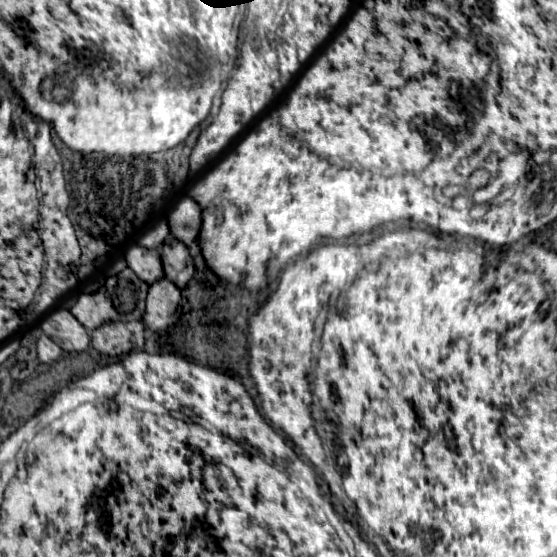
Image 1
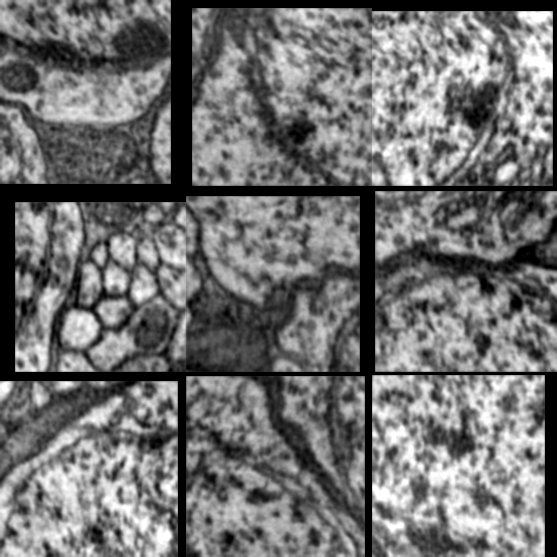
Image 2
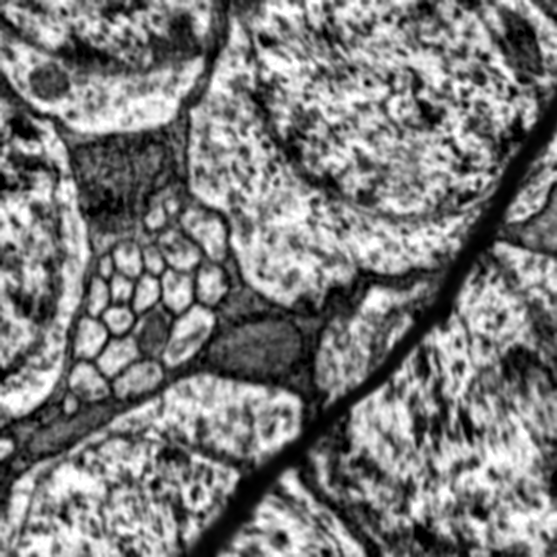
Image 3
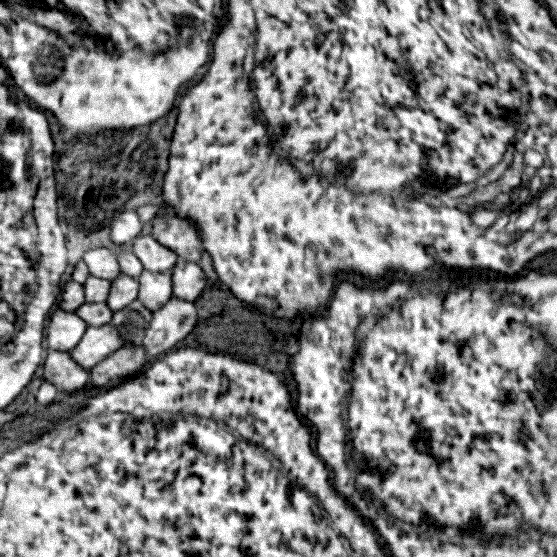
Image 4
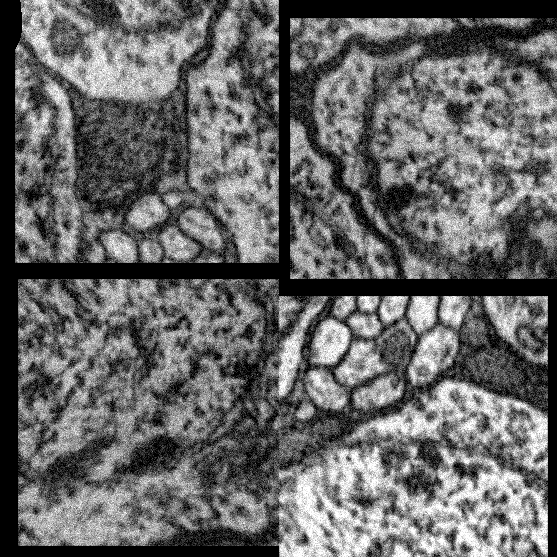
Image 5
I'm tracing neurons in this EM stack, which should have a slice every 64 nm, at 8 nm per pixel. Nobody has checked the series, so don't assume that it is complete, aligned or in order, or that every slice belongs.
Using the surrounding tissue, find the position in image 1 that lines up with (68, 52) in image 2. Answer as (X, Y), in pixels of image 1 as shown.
(110, 57)

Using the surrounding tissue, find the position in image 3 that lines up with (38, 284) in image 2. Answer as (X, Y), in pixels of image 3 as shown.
(52, 297)

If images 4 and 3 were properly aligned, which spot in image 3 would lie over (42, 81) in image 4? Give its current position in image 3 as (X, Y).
(44, 92)

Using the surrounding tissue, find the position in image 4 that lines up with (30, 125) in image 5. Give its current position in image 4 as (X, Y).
(8, 155)

